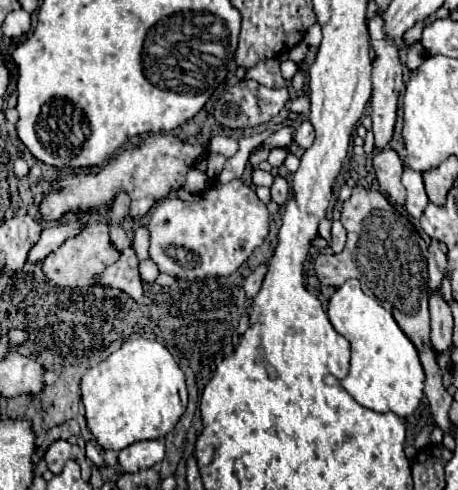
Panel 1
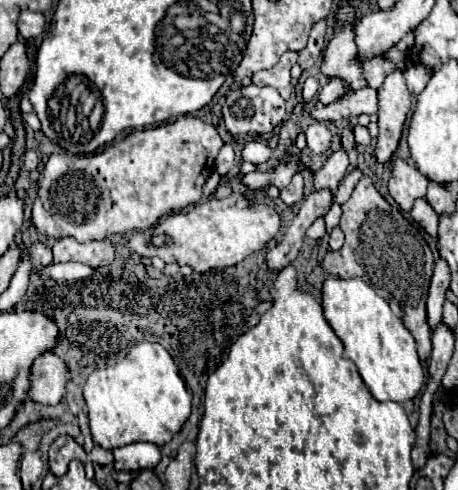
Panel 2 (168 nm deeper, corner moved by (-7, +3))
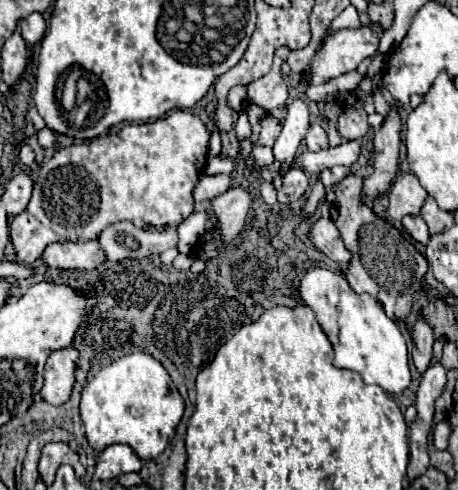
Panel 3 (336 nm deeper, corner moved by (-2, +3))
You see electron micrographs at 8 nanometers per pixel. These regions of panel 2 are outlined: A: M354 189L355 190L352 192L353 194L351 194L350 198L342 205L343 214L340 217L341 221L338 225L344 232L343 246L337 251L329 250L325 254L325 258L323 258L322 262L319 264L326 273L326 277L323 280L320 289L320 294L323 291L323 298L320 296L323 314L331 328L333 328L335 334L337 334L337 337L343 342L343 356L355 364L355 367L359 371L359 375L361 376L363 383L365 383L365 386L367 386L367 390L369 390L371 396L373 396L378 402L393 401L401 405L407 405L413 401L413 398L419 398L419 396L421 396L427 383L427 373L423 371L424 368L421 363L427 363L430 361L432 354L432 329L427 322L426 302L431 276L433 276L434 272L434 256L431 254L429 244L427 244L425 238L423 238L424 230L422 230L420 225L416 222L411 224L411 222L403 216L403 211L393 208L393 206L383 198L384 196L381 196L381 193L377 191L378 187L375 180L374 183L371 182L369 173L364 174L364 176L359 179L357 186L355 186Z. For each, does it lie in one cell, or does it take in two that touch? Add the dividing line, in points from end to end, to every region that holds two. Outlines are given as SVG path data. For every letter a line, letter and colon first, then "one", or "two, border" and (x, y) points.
A: two, border (326, 276), (358, 276), (368, 283), (387, 302), (414, 337), (417, 355), (422, 362)

